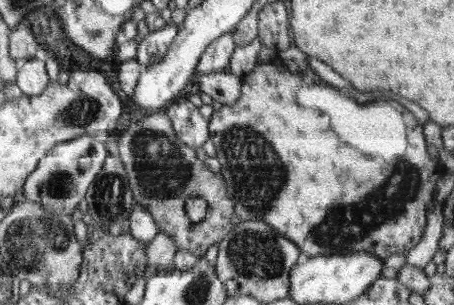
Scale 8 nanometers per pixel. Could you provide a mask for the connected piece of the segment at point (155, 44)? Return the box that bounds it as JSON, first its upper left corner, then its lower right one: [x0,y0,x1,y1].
[136,22,181,69]

